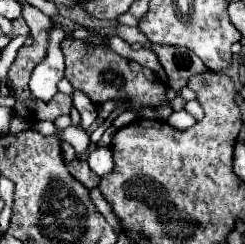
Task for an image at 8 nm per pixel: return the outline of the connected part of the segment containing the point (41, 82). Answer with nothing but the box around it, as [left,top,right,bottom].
[30,27,67,101]

